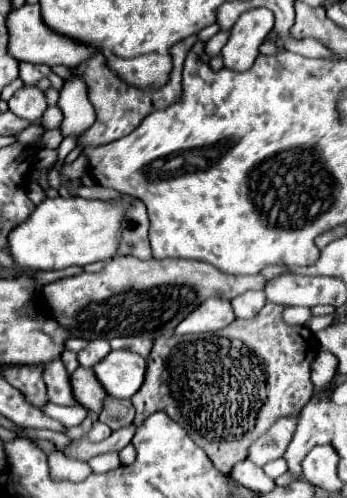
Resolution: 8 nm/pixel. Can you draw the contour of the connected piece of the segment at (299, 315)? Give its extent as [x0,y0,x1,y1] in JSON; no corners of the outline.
[283,307,311,325]

